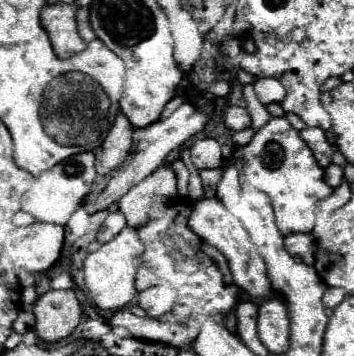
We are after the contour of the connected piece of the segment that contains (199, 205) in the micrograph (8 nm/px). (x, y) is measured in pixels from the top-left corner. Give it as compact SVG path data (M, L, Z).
M215 168L215 170L205 170L205 172L199 172L201 174L201 180L205 184L205 194L203 198L199 200L191 200L189 198L189 206L191 206L191 214L187 218L187 226L199 236L203 238L207 244L215 246L227 260L229 260L229 268L233 272L233 280L239 288L243 288L249 296L253 298L259 298L259 296L275 296L275 292L271 290L271 284L269 284L269 278L267 278L267 272L265 272L265 264L263 264L263 258L261 254L255 250L255 244L249 240L249 234L245 232L245 228L241 226L241 222L227 212L227 208L221 204L221 200L217 198L215 194L215 188L217 188L217 182L221 180L221 168Z

